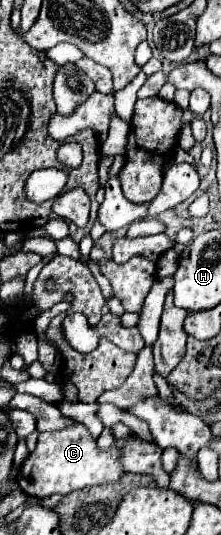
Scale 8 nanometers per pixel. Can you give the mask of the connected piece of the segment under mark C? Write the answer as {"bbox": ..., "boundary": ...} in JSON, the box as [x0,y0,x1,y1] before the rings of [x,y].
{"bbox":[16,423,126,499],"boundary":[[[74,423],[62,431],[40,433],[36,449],[26,457],[26,461],[20,467],[20,473],[16,477],[18,487],[28,497],[44,499],[54,493],[66,495],[66,493],[72,493],[72,491],[78,491],[84,487],[114,483],[114,481],[122,479],[122,475],[126,473],[120,465],[122,445],[124,445],[124,439],[116,439],[110,449],[106,449],[106,451],[98,449],[96,439],[80,423]]]}

